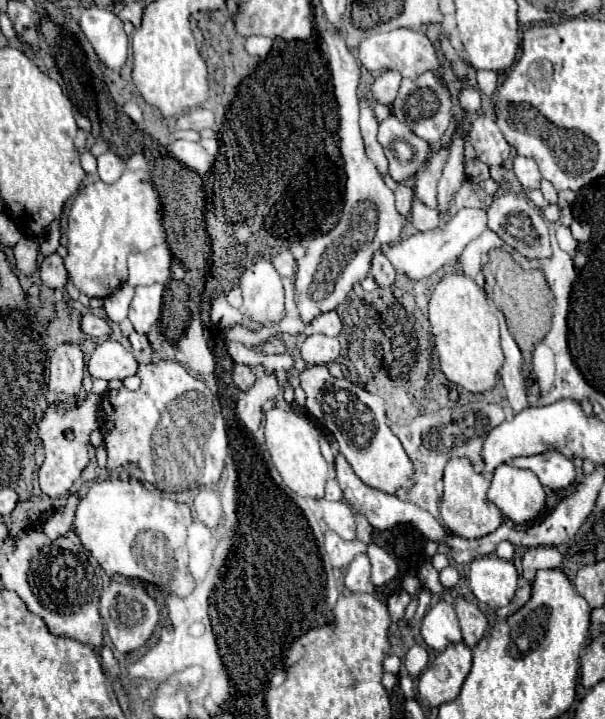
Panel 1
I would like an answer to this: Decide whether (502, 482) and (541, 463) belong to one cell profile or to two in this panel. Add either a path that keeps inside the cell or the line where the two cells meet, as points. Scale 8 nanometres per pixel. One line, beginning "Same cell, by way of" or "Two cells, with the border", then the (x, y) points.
Two cells, with the border (512, 462), (518, 468), (534, 472), (543, 487)

